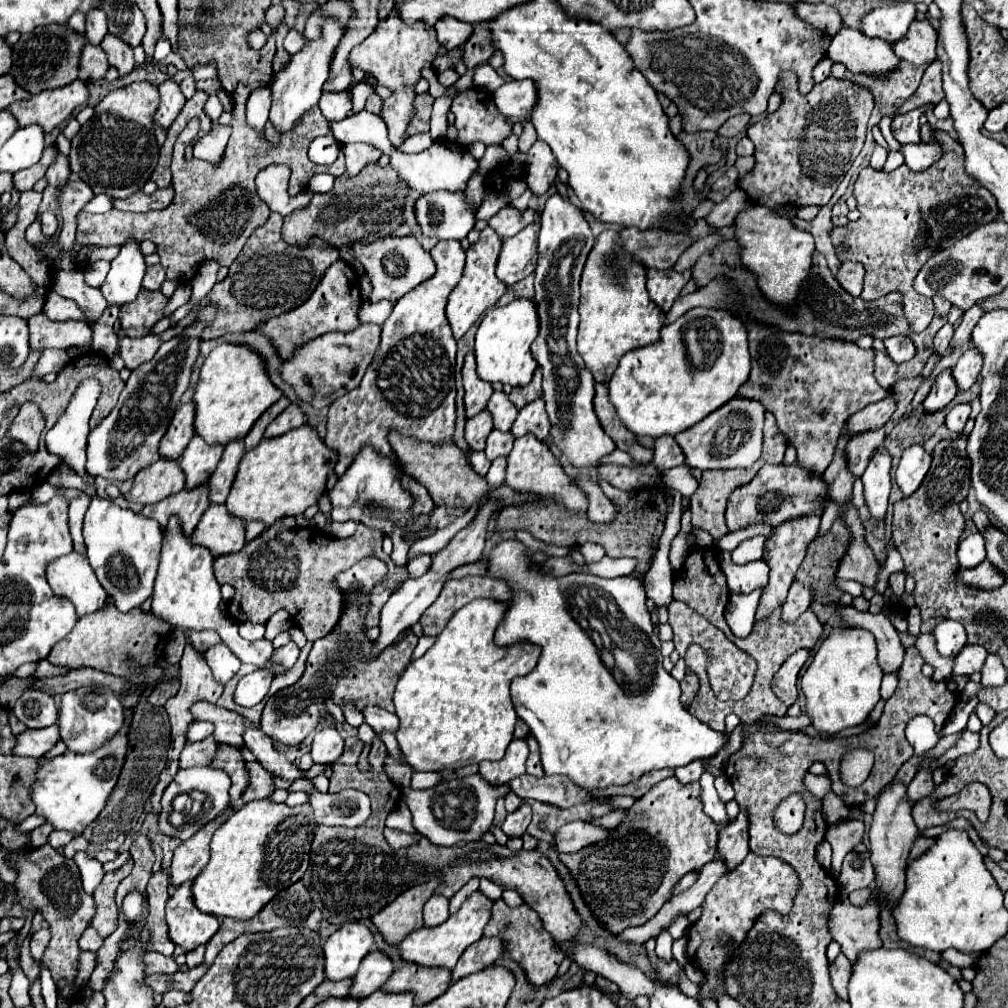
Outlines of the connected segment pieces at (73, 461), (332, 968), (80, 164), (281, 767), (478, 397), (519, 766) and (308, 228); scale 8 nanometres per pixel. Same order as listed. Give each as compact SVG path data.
M95 378L83 380L79 384L77 392L73 394L73 398L71 398L65 414L57 420L57 424L47 432L47 438L45 438L47 440L47 450L53 452L53 454L59 454L69 466L75 468L75 472L82 477L86 484L93 487L96 477L86 472L85 448L87 448L87 434L89 434L89 416L91 416L91 412L95 408L95 402L99 398L99 390L101 390L101 386L99 386L99 382Z
M347 922L333 932L325 950L325 976L329 980L353 978L359 970L361 960L373 946L373 932L363 922Z
M133 82L111 90L95 106L93 118L83 124L71 140L71 170L77 172L95 194L105 192L113 198L127 198L145 186L159 160L159 146L153 134L153 114L157 106L159 92L155 84Z
M247 726L245 734L245 746L251 748L257 756L257 760L275 776L283 776L287 780L297 780L301 776L301 770L297 766L293 766L285 756L281 756L273 744L271 738L267 738L263 734L263 730L259 730L257 726Z
M473 350L467 352L465 356L465 366L463 366L463 386L465 386L465 408L467 408L467 418L475 416L477 412L487 408L487 402L493 394L491 382L483 382L475 370L475 354Z
M517 738L509 744L507 754L499 762L481 762L479 774L491 784L507 784L511 778L525 774L525 762L529 756L527 738Z
M367 164L357 176L339 176L335 180L335 186L327 194L315 194L311 204L291 212L289 216L283 218L283 228L281 228L281 238L291 244L291 246L309 246L311 238L321 238L325 244L331 246L343 246L351 242L373 242L377 238L383 238L395 230L395 226L401 224L401 206L403 198L407 194L407 184L397 176L397 172L391 166L381 168L379 164Z

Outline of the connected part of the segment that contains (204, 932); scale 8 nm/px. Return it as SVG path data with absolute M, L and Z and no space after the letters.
M193 880L183 882L167 902L169 938L185 950L193 950L199 944L205 944L219 928L219 918L211 918L211 914L195 910L191 882Z

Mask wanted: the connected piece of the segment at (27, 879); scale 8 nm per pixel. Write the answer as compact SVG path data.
M43 844L41 848L21 848L15 852L7 852L7 860L9 866L17 872L17 880L13 884L17 904L41 912L49 924L51 942L43 954L43 962L51 970L53 980L59 982L59 986L65 986L67 982L71 982L77 970L77 960L81 954L77 940L95 914L93 896L83 892L77 864L53 850L49 844Z

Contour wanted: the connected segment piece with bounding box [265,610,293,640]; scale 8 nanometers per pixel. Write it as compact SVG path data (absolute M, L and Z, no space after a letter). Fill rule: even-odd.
M279 610L279 612L275 612L275 614L269 618L265 636L267 636L269 640L273 640L281 630L287 630L291 624L293 624L293 622L291 622L291 616L287 614L287 610Z

